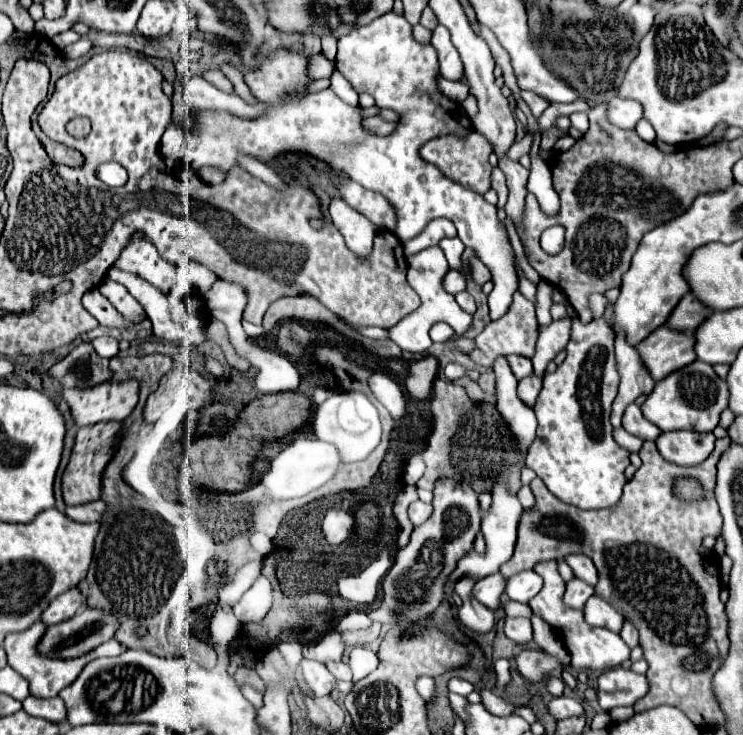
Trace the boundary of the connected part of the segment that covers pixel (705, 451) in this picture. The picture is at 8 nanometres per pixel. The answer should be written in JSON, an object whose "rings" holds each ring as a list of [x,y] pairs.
{"rings":[[[666,431],[656,439],[660,455],[682,467],[692,467],[704,461],[714,449],[716,437],[712,433],[698,431]]]}

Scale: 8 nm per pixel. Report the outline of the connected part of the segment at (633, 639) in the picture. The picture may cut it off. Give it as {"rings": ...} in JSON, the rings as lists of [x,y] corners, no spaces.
{"rings":[[[624,621],[622,631],[620,631],[620,637],[624,639],[624,643],[626,643],[628,647],[636,647],[636,645],[638,645],[638,631],[636,631],[636,627],[634,627],[632,623],[628,623],[628,621]]]}

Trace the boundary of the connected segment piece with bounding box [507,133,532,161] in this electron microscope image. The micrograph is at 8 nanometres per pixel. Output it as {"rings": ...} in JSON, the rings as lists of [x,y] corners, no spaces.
{"rings":[[[527,133],[527,135],[521,141],[514,142],[513,145],[509,148],[507,151],[508,159],[518,161],[522,155],[529,154],[531,144],[532,136],[530,133]]]}

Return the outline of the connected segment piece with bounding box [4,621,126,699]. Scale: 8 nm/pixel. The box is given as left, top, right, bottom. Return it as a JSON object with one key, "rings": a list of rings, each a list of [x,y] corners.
{"rings":[[[38,621],[32,627],[28,627],[26,631],[10,633],[4,639],[4,649],[6,649],[6,655],[8,655],[8,665],[28,679],[28,683],[30,683],[30,695],[34,695],[38,699],[56,697],[66,685],[70,685],[72,681],[76,681],[76,677],[80,675],[80,669],[84,669],[84,665],[88,665],[88,661],[94,661],[98,657],[118,657],[126,649],[122,643],[118,643],[118,641],[112,639],[112,641],[106,641],[104,645],[96,647],[92,653],[86,653],[84,657],[76,657],[76,659],[68,659],[68,661],[46,659],[46,657],[42,657],[38,653],[38,643],[40,643],[40,637],[44,633],[46,633],[46,625],[42,621]]]}

